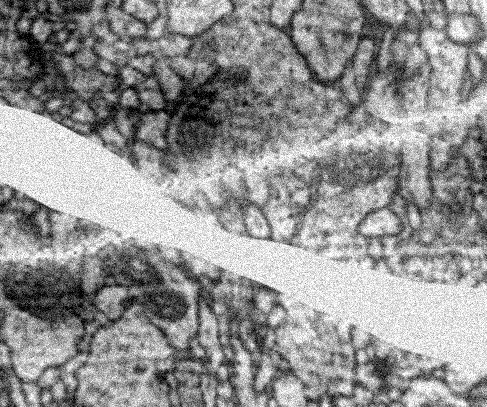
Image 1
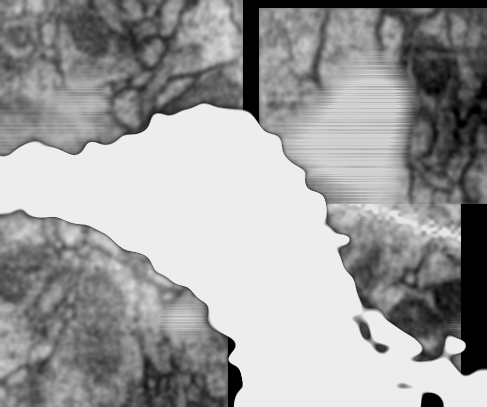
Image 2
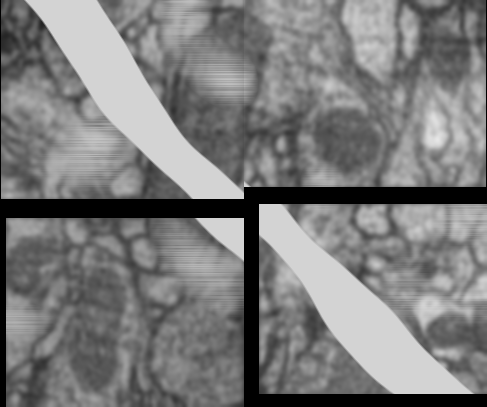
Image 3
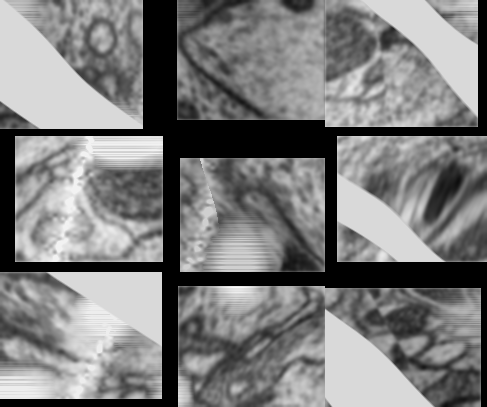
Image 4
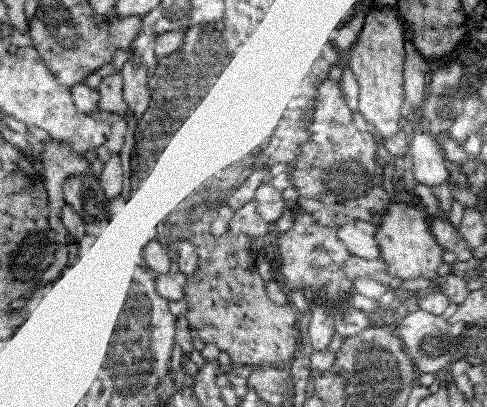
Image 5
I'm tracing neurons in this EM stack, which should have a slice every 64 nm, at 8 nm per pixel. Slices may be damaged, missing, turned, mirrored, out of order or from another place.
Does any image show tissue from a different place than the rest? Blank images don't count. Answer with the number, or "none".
4

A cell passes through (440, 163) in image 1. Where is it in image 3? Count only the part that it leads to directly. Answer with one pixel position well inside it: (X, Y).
(434, 131)

